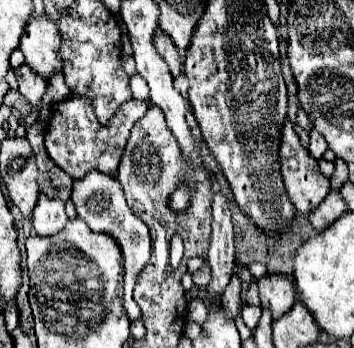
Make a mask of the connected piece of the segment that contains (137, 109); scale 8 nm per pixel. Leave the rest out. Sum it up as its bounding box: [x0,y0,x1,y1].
[45,95,149,179]

